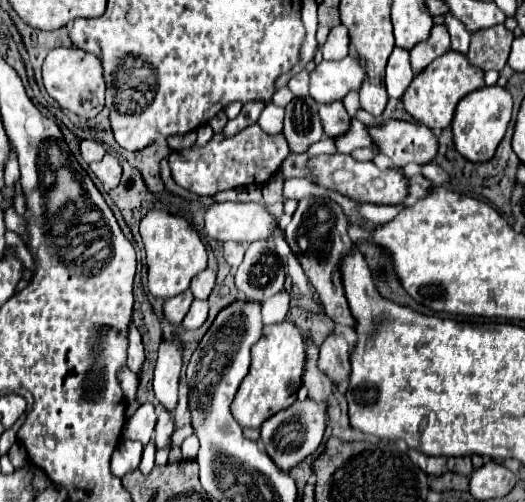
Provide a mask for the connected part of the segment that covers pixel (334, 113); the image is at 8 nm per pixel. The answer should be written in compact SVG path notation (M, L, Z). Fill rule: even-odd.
M338 100L328 102L328 104L320 104L320 120L324 126L324 134L330 138L344 134L350 126L350 116L348 116L344 104Z

